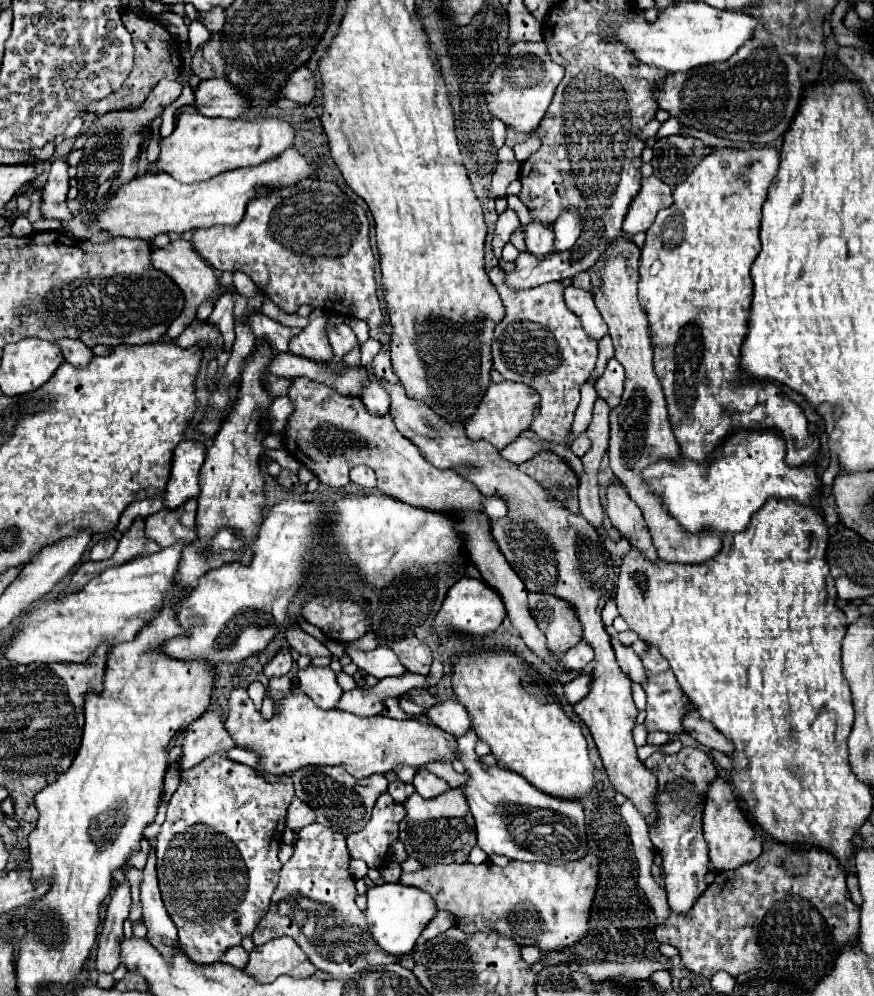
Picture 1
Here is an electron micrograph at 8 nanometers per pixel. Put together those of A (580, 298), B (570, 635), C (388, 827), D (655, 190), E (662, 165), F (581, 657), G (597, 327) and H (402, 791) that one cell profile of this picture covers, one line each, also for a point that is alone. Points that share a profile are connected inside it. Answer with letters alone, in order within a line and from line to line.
A G
B
C
D
E
F
H

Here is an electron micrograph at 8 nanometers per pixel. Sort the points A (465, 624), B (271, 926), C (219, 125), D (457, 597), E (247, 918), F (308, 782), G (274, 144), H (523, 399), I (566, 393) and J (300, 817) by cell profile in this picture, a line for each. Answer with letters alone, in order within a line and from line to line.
A D
B
C G
E
F
H
I
J

